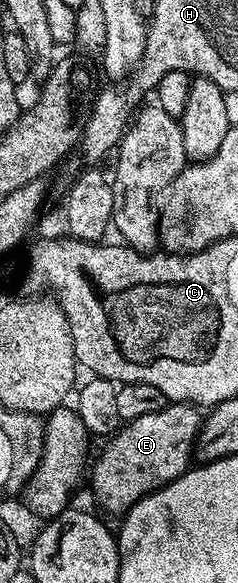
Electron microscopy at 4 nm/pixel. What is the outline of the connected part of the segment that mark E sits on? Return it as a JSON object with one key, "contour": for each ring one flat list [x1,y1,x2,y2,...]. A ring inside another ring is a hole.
{"contour":[[174,402,166,404,166,406,160,409,159,412,152,412,149,415,140,416,139,419,122,424,120,428,118,428,117,432,112,434,112,436,110,436,108,440,104,442,104,445,106,444,105,450,103,450,102,453,98,455,97,462,95,462,93,465,94,499,97,500,98,503,101,504,107,512,124,515,128,513,130,507,133,506,133,504,135,504,140,497,146,497,147,494,154,493,156,489,160,489,161,486,171,483,174,481,174,479,181,476,181,474,184,473,186,469,190,468,191,461,189,461,189,453,191,457,191,446,194,444,197,434,201,432,201,422,203,417,202,414,199,415,199,413,200,410,196,406,192,406,188,403]]}

